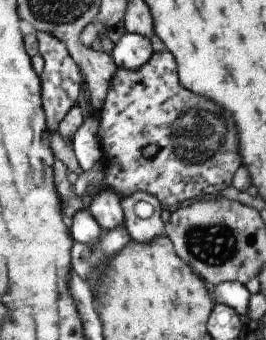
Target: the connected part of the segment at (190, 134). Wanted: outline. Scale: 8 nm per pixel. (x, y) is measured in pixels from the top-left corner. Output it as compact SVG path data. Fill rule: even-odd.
M167 51L153 52L149 62L139 70L118 68L109 82L103 110L99 112L99 144L103 152L105 168L103 183L123 198L133 192L145 192L157 198L157 205L168 209L169 206L181 204L197 196L219 194L229 187L233 174L241 166L241 154L237 144L235 120L229 110L215 104L209 98L197 96L179 84L175 58ZM145 146L157 146L157 156L145 158Z

